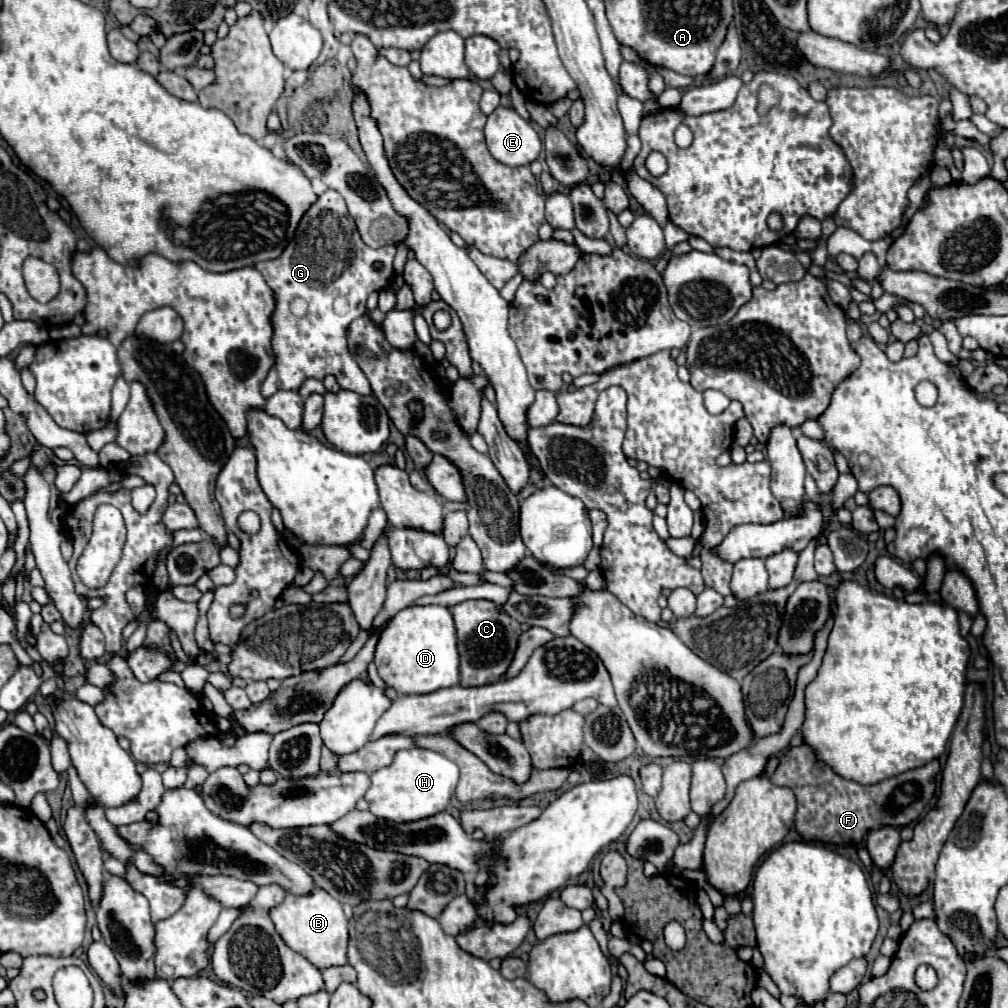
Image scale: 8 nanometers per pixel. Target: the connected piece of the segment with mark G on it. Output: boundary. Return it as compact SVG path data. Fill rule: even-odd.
M326 190L304 212L292 242L284 248L284 254L256 264L276 296L276 312L272 318L272 348L276 354L276 366L262 384L262 394L266 398L270 398L276 390L298 392L304 380L324 380L326 374L334 374L338 384L346 390L372 394L364 372L358 368L348 350L346 328L354 318L360 318L366 312L368 294L384 290L392 282L394 256L396 246L382 246L378 250L364 246L344 198L336 194L336 190ZM374 262L382 262L380 272L372 268ZM296 298L306 302L306 312L302 316L292 312L290 304Z

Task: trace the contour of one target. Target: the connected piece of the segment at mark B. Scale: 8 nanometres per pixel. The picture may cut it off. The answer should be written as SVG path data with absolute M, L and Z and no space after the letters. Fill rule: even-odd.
M314 890L310 896L292 896L288 894L282 904L272 908L272 922L282 936L282 940L306 960L310 960L318 970L332 966L348 964L346 946L348 946L348 918L344 916L342 904L332 898L326 890Z

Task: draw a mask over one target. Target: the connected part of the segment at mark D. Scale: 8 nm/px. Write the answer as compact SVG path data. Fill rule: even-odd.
M438 604L408 606L400 610L380 632L374 652L374 664L380 678L396 688L398 694L430 694L438 688L458 686L458 662L460 656L452 614Z

